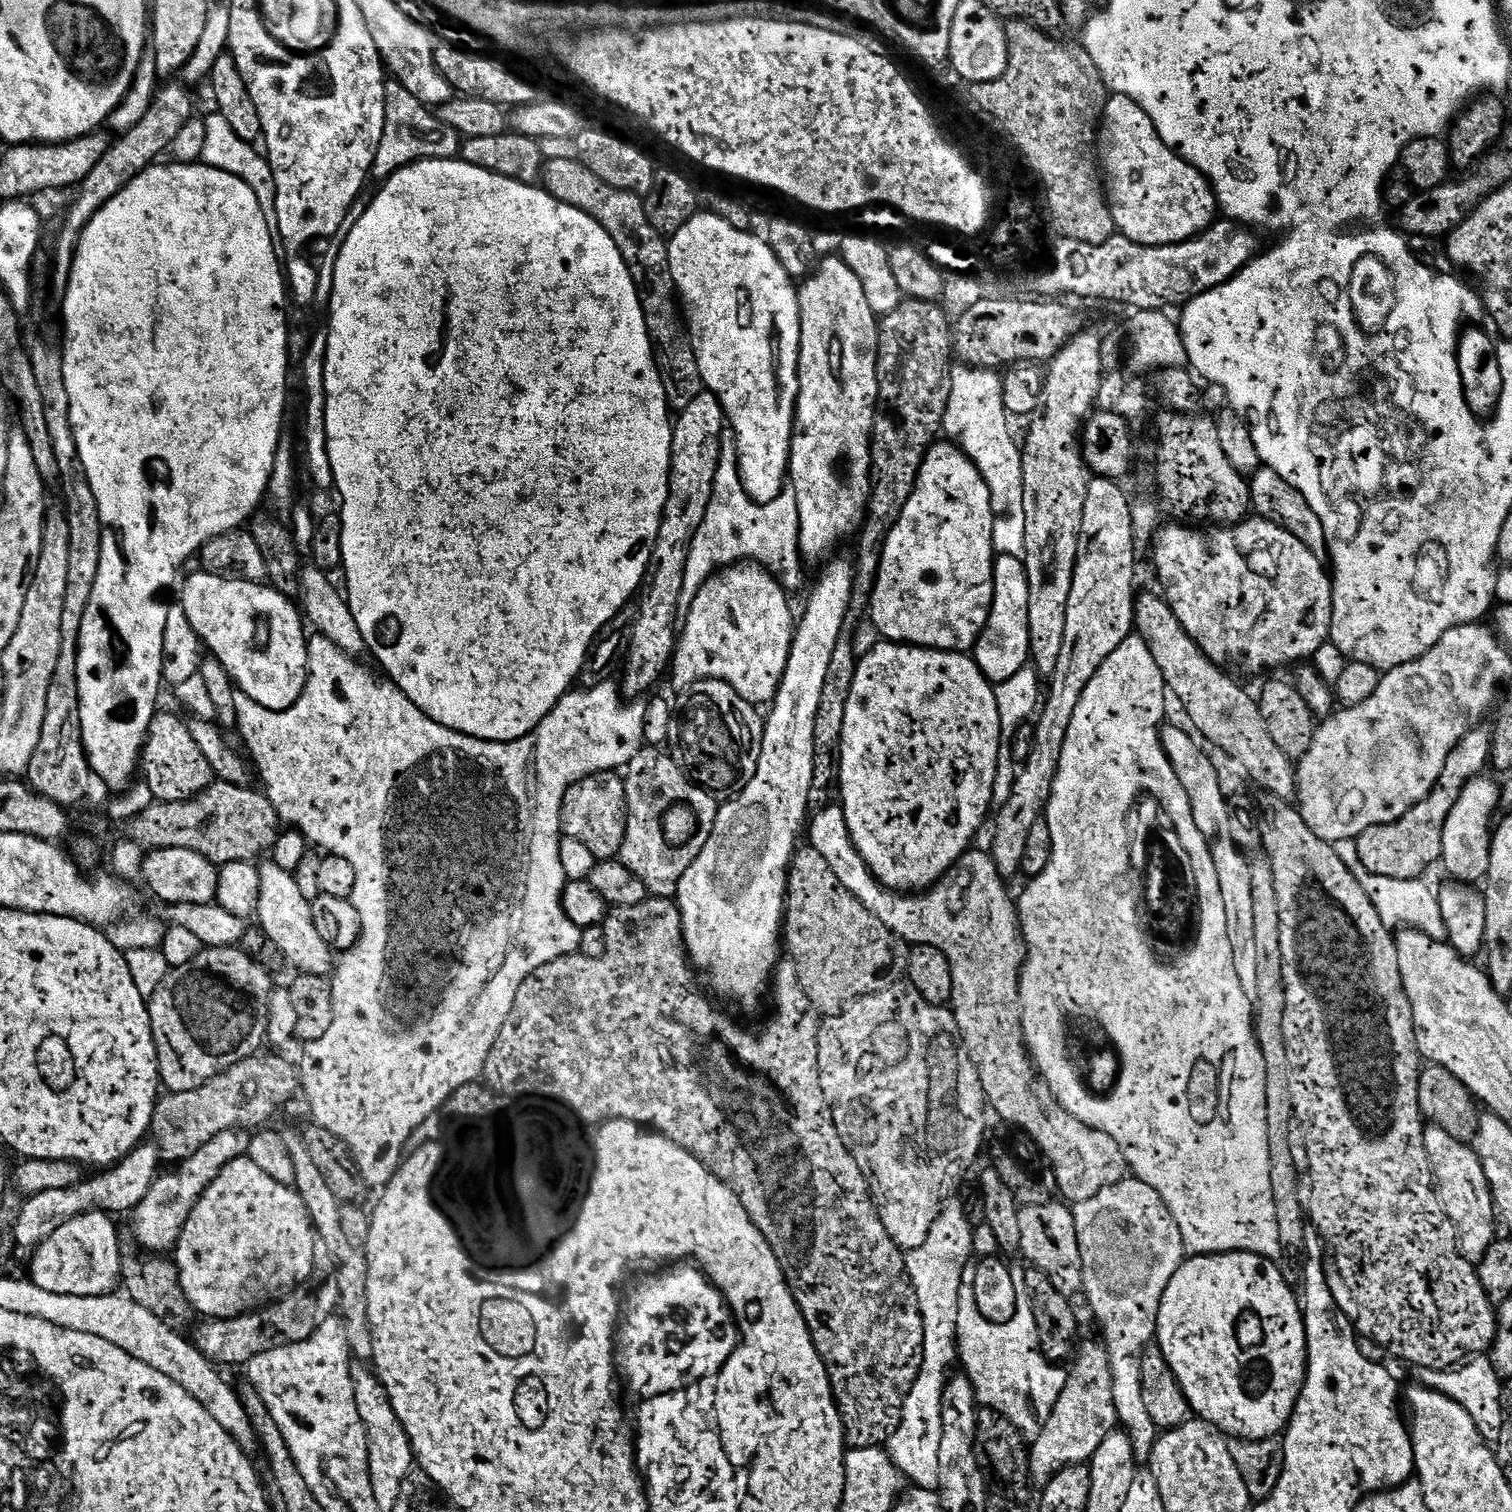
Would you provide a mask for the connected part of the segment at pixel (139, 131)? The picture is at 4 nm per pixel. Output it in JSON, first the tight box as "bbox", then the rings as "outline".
{"bbox":[50,82,193,298],"outline":[[[168,82],[163,87],[164,89],[153,98],[152,105],[145,110],[144,117],[117,144],[116,141],[109,143],[106,154],[102,154],[102,158],[98,161],[98,166],[94,166],[94,170],[90,170],[90,174],[86,174],[86,178],[78,186],[77,192],[80,193],[71,201],[59,225],[60,236],[54,240],[54,244],[60,248],[60,256],[54,252],[50,256],[52,265],[50,276],[56,279],[56,290],[51,294],[53,297],[62,298],[66,294],[70,270],[76,257],[76,247],[90,218],[94,218],[94,214],[98,214],[98,210],[102,210],[102,206],[106,206],[106,202],[110,202],[110,198],[114,198],[114,194],[122,191],[134,177],[157,163],[163,157],[160,155],[163,152],[165,155],[171,149],[174,138],[178,138],[178,134],[182,131],[182,126],[193,120],[192,96],[187,92],[189,89],[180,82]]]}

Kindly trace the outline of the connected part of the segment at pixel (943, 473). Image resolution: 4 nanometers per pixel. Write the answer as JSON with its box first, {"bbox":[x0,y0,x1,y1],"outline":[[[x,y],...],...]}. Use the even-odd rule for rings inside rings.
{"bbox":[870,442,997,653],"outline":[[[937,442],[933,444],[929,448],[928,453],[924,455],[916,485],[910,494],[910,502],[906,502],[906,510],[902,510],[902,518],[898,518],[894,530],[890,530],[890,538],[886,538],[886,546],[882,550],[882,562],[878,570],[878,578],[876,579],[870,605],[870,623],[875,626],[877,633],[885,641],[897,644],[911,644],[917,648],[936,648],[939,652],[967,653],[969,650],[975,649],[978,638],[990,618],[992,599],[994,598],[994,578],[992,577],[994,549],[992,539],[994,538],[994,522],[996,518],[997,515],[992,510],[990,486],[986,486],[978,466],[974,464],[966,453],[960,451],[955,443]]]}

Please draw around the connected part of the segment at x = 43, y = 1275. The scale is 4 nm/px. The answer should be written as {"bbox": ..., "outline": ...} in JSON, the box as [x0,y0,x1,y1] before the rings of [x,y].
{"bbox":[30,1210,122,1296],"outline":[[[103,1210],[84,1212],[78,1218],[66,1221],[50,1238],[46,1238],[31,1253],[30,1278],[50,1294],[75,1296],[107,1296],[117,1291],[120,1279],[120,1245],[122,1236],[116,1233],[111,1215]]]}

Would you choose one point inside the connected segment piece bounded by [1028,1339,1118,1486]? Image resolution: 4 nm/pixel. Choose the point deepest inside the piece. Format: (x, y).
(1084, 1415)

